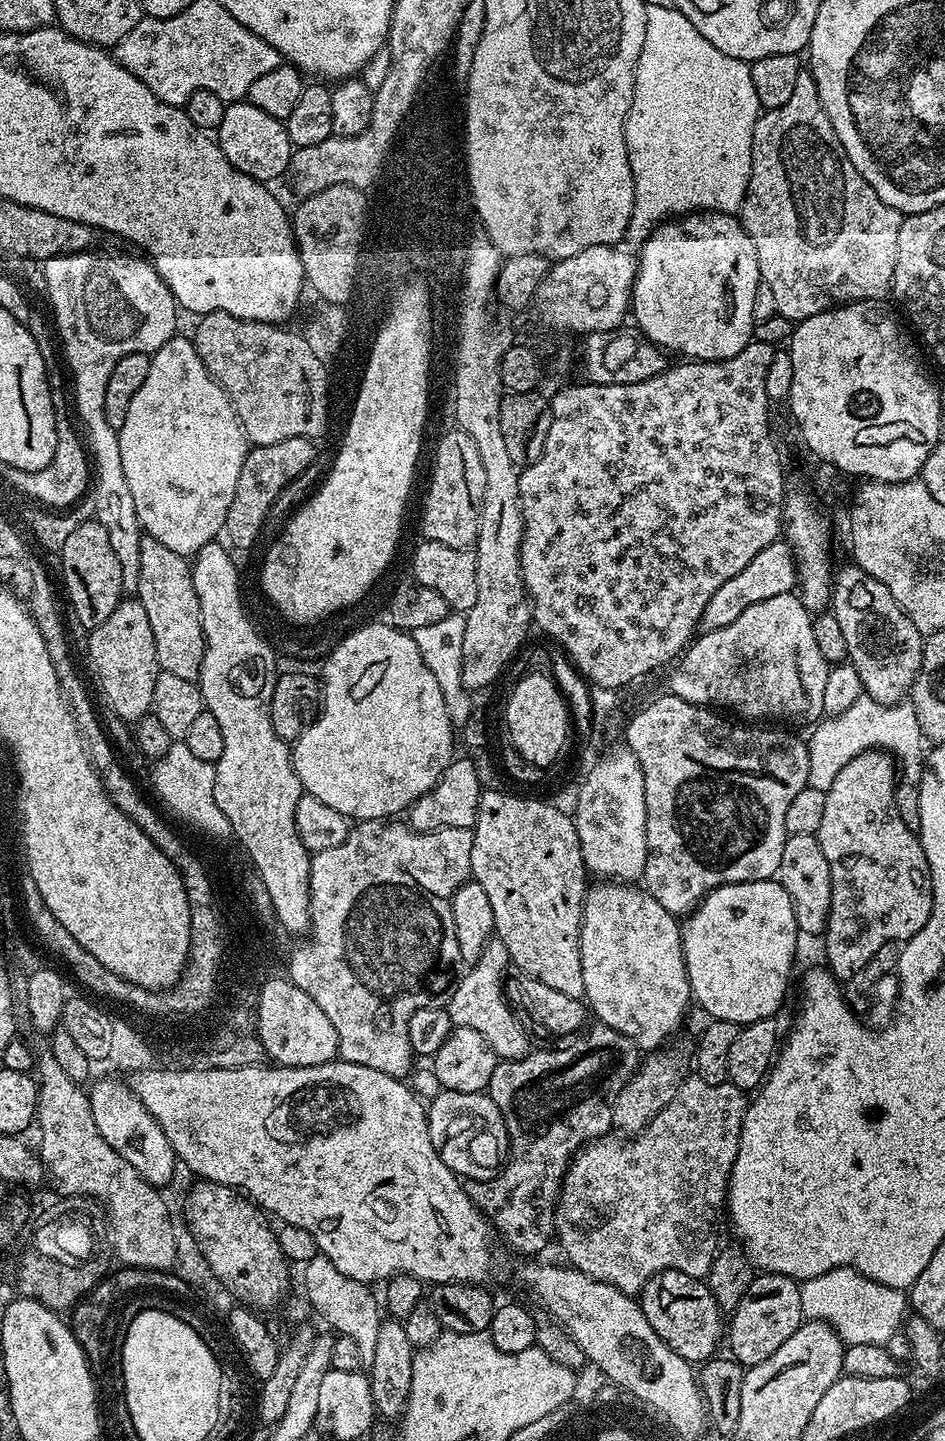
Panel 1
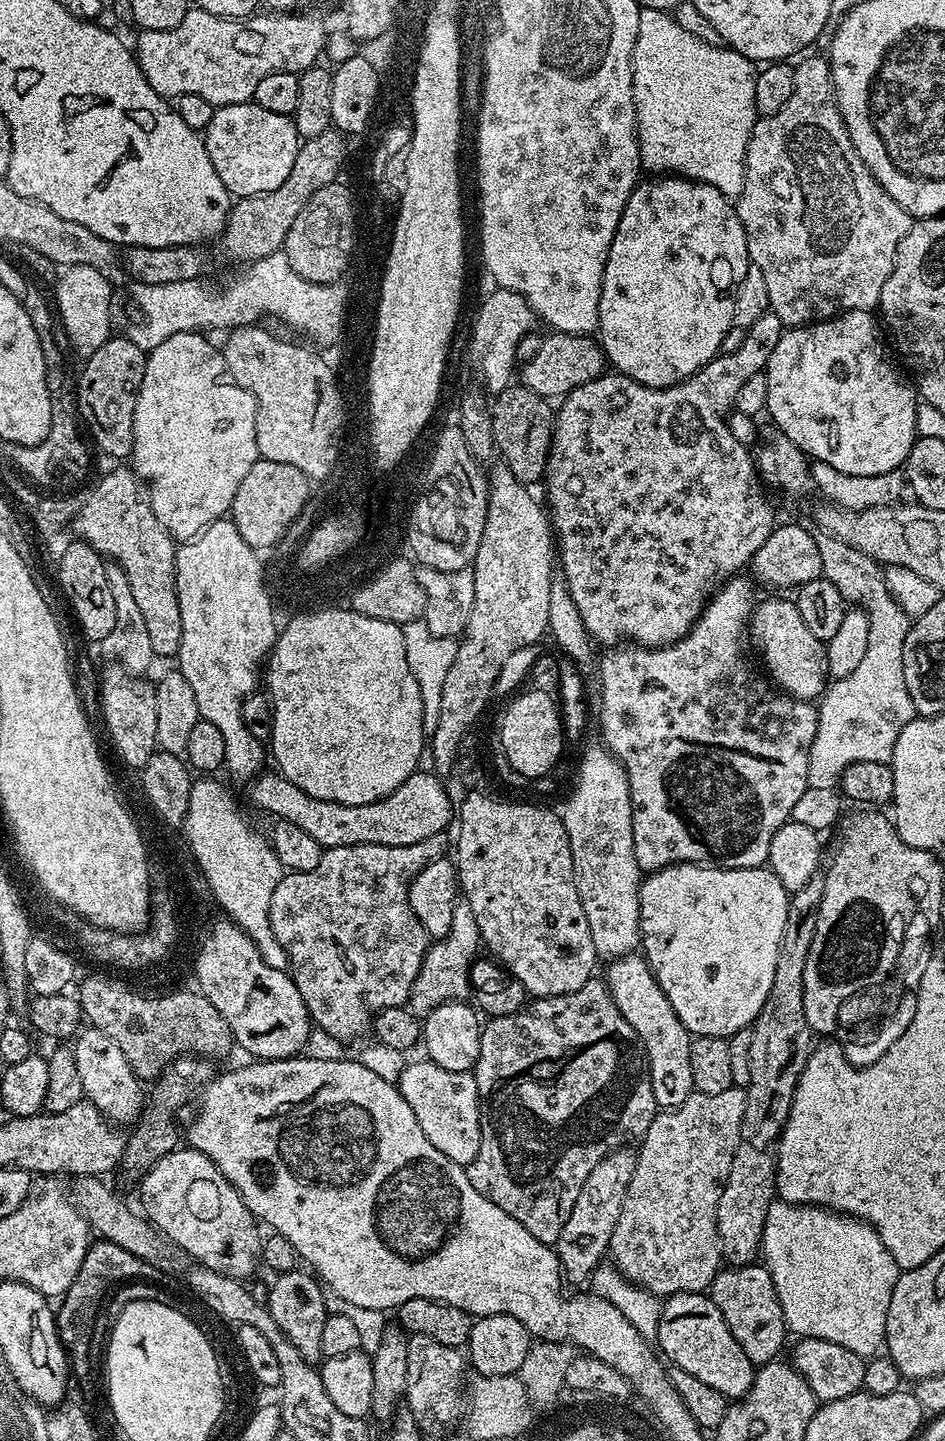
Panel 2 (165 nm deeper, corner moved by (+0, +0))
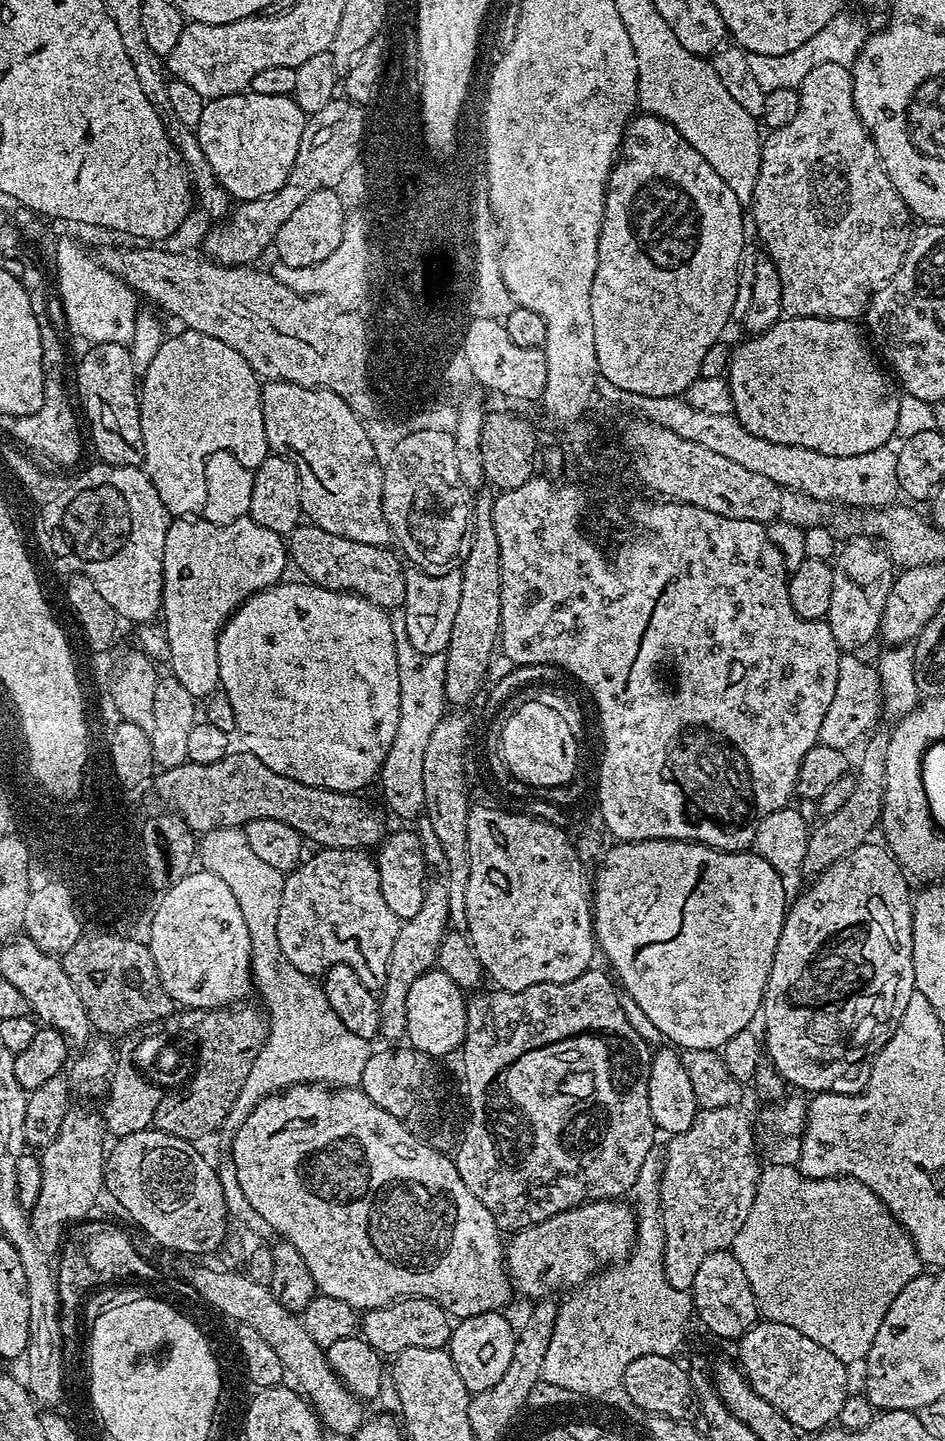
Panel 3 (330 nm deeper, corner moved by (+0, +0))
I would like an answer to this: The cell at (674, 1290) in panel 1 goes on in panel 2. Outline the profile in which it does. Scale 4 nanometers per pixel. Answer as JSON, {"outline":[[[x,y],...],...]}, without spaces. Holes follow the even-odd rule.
{"outline":[[[679,1292],[667,1297],[660,1310],[654,1340],[658,1348],[660,1343],[659,1351],[664,1351],[679,1371],[694,1374],[694,1378],[706,1382],[706,1386],[714,1386],[714,1390],[727,1396],[729,1401],[735,1402],[746,1395],[756,1377],[756,1368],[750,1358],[746,1358],[742,1346],[734,1342],[722,1310],[718,1310],[711,1295],[704,1292]]]}

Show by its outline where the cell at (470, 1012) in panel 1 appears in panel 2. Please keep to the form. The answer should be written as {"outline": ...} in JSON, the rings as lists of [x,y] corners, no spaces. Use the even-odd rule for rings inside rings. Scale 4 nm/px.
{"outline":[[[458,902],[454,908],[454,922],[448,933],[428,945],[428,953],[424,956],[418,976],[414,978],[414,986],[408,995],[408,1011],[423,1018],[431,1008],[440,1004],[464,1000],[470,992],[468,975],[472,969],[472,961],[477,959],[479,952],[476,951],[481,951],[481,948],[478,918],[474,918],[474,910],[470,910],[467,902]]]}

